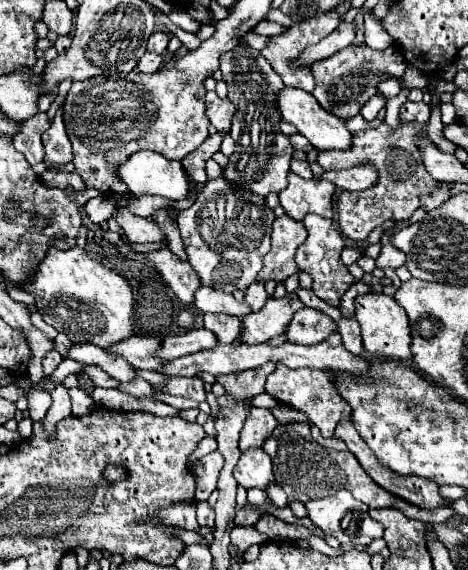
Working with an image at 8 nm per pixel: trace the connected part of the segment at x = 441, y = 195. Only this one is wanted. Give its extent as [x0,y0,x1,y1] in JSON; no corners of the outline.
[419,183,450,211]

